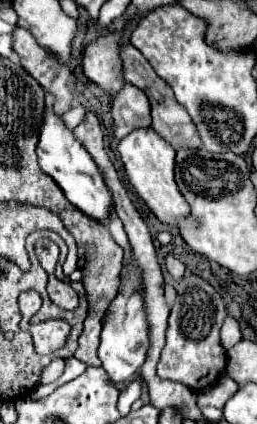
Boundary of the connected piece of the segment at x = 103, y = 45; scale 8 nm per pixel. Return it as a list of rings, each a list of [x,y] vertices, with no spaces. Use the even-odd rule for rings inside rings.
[[[114,31],[100,35],[94,43],[86,47],[82,69],[88,79],[98,83],[104,91],[110,93],[110,99],[122,89],[122,61],[118,57],[118,47],[124,31]]]

